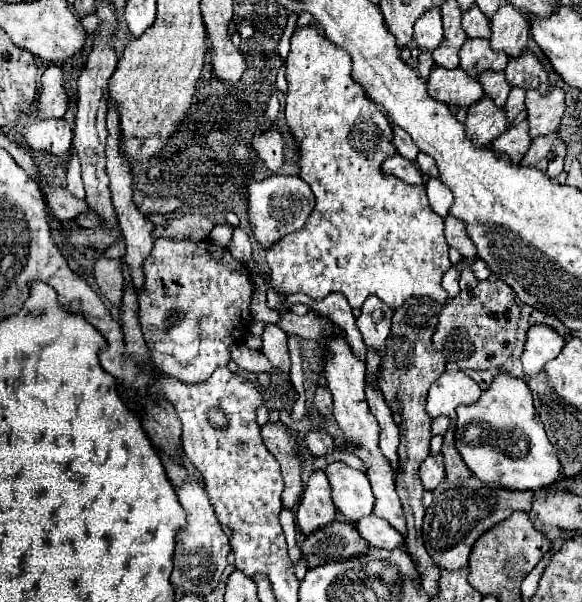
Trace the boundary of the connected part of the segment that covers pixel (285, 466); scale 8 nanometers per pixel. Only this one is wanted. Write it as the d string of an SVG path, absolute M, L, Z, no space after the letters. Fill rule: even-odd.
M282 422L278 424L264 424L262 426L262 440L272 452L272 456L280 462L282 478L284 478L284 492L282 492L282 504L288 510L294 510L300 494L302 494L302 480L300 480L300 460L298 460L298 448L292 436L288 434L286 426Z

